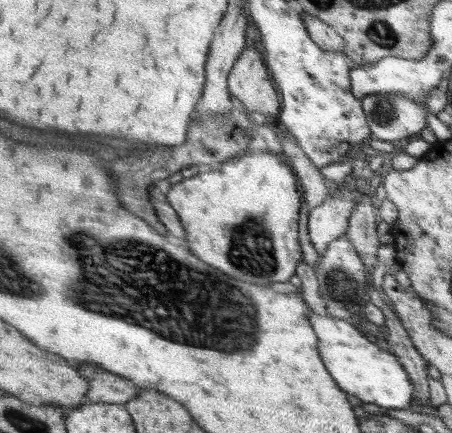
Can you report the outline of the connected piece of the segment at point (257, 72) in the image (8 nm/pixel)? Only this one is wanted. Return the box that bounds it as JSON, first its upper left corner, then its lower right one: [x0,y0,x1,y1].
[228,45,283,116]

